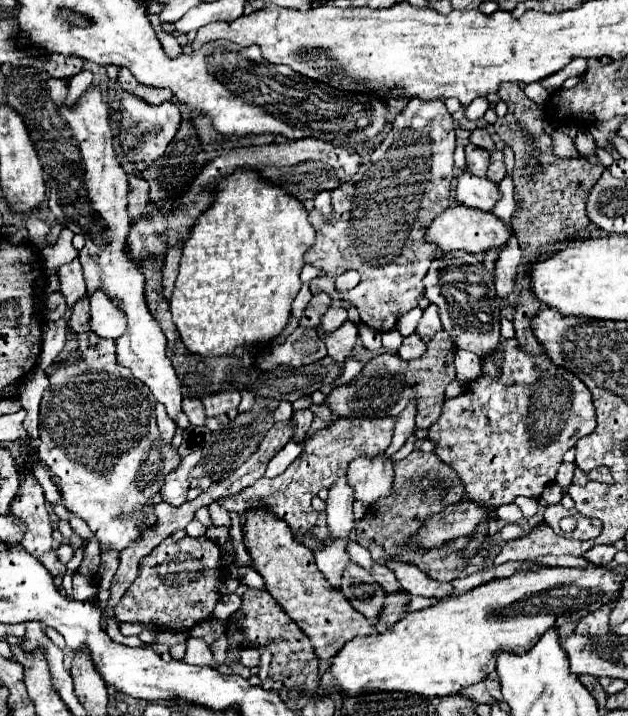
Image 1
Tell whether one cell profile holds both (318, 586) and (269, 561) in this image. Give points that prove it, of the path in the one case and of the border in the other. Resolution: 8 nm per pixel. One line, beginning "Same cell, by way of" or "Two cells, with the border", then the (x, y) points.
Same cell, by way of (287, 570)

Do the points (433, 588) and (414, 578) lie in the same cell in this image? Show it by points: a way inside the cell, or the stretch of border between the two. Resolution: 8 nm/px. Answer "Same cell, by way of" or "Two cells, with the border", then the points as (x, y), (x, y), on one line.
Same cell, by way of (422, 589)

